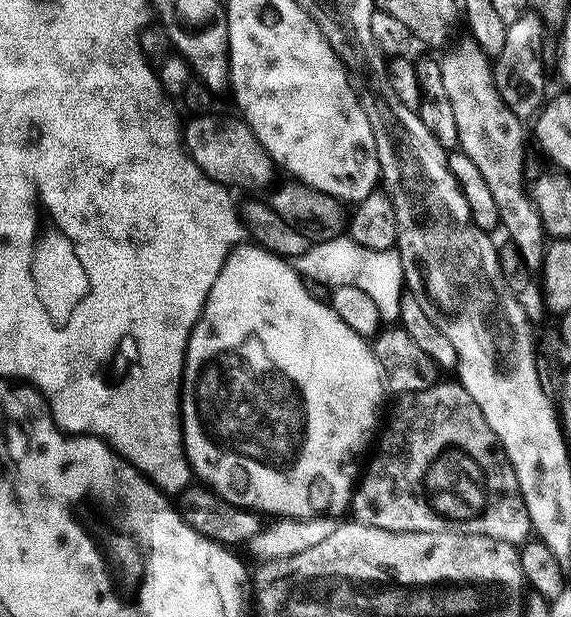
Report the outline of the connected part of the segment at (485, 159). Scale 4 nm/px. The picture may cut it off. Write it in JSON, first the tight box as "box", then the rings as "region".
{"box":[438,39,545,270],"region":[[[464,39],[460,45],[455,45],[448,51],[444,57],[438,58],[439,66],[441,67],[441,79],[445,82],[445,92],[449,94],[449,104],[453,107],[453,116],[457,123],[457,139],[459,140],[458,152],[469,155],[469,159],[473,159],[473,164],[477,166],[477,171],[481,171],[481,176],[484,177],[486,185],[489,186],[489,192],[493,194],[493,200],[497,202],[499,208],[499,223],[505,230],[507,228],[506,236],[514,242],[515,246],[521,251],[521,255],[525,259],[525,263],[532,269],[538,270],[543,264],[543,251],[545,248],[545,234],[543,232],[543,225],[540,223],[539,216],[535,212],[534,206],[529,198],[528,190],[525,188],[525,181],[523,185],[523,125],[524,122],[517,115],[513,115],[513,111],[509,111],[509,107],[505,103],[505,99],[501,99],[501,95],[495,86],[495,74],[493,72],[492,62],[481,51],[481,47],[476,41]]]}

